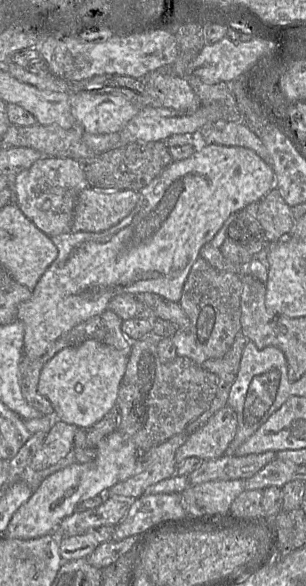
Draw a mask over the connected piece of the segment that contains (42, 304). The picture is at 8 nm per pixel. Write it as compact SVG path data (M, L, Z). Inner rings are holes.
M198 143L198 149L191 157L173 161L149 185L138 191L137 205L115 226L97 233L70 231L50 236L58 250L57 258L39 279L31 298L18 308L17 319L24 324L23 354L29 359L41 357L63 334L108 309L109 302L116 295L153 293L179 302L184 283L202 247L215 237L230 215L259 202L275 188L275 180L272 167L253 150Z

